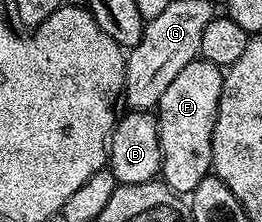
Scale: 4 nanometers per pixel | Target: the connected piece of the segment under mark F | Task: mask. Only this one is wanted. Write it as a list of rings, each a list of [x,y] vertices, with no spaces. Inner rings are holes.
[[[195,58],[183,66],[175,81],[164,90],[155,108],[161,142],[160,178],[177,192],[188,196],[211,173],[213,165],[213,130],[219,109],[219,97],[225,80],[222,68],[203,58]]]

